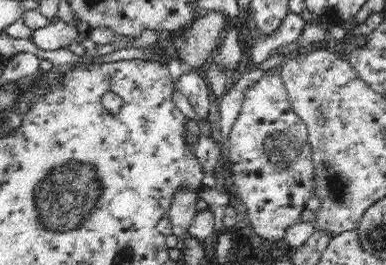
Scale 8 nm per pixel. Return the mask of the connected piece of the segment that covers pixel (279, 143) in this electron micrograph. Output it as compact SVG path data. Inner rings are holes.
M278 69L255 80L243 92L239 116L226 137L229 142L228 164L231 164L233 190L247 207L253 229L257 235L269 241L284 239L285 231L300 221L301 210L306 208L307 198L314 196L311 178L315 169L311 158L311 145L307 143L307 127L299 115L291 109L289 95Z

